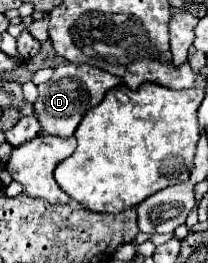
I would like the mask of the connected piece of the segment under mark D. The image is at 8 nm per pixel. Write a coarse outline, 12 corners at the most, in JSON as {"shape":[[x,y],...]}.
{"shape":[[61,64],[39,86],[35,116],[47,134],[73,136],[119,78]]}

